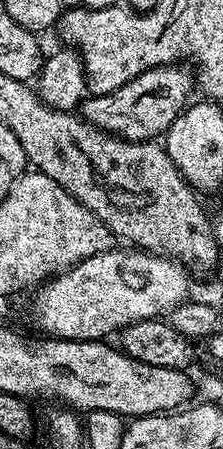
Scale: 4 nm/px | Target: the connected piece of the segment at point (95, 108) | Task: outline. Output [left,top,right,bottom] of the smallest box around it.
[81,65,196,142]

